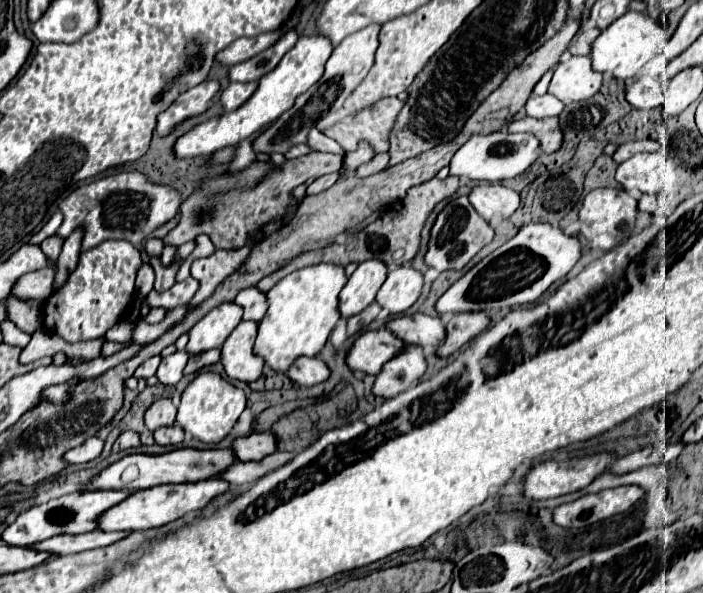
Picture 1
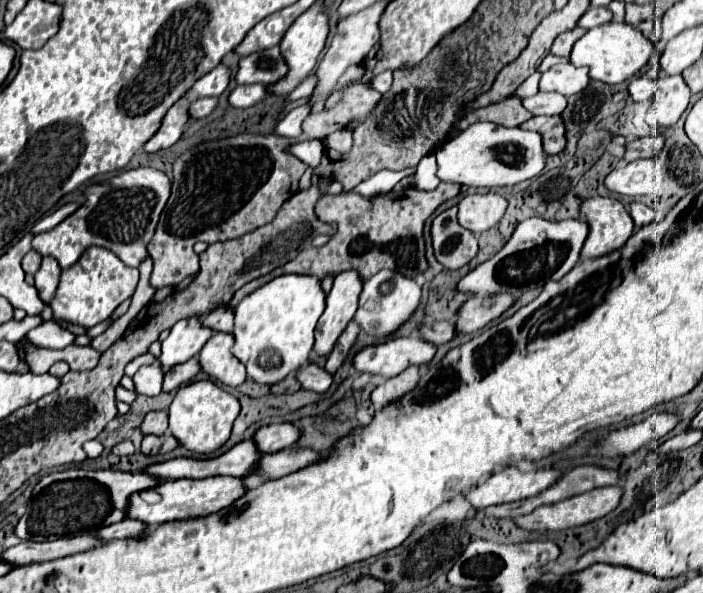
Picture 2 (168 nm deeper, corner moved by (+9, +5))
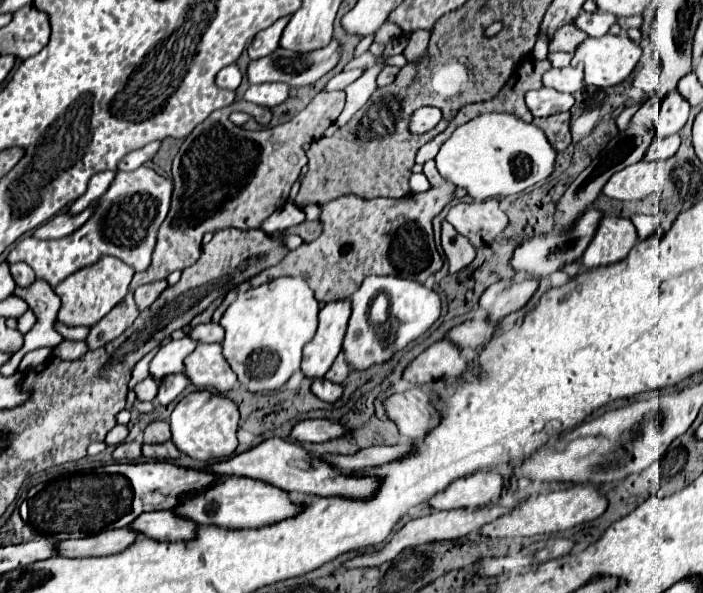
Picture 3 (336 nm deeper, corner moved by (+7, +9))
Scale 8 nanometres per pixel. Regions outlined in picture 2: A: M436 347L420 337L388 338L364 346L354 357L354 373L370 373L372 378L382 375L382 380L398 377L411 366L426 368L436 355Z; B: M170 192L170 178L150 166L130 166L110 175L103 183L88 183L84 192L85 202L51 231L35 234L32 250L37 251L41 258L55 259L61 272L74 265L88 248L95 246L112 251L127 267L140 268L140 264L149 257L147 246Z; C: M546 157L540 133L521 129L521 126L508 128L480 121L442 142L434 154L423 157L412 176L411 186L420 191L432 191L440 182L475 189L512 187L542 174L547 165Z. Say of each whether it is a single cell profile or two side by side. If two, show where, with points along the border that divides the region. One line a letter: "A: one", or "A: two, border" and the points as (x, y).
A: one
B: one
C: two, border (433, 154), (436, 163), (435, 175), (441, 181)

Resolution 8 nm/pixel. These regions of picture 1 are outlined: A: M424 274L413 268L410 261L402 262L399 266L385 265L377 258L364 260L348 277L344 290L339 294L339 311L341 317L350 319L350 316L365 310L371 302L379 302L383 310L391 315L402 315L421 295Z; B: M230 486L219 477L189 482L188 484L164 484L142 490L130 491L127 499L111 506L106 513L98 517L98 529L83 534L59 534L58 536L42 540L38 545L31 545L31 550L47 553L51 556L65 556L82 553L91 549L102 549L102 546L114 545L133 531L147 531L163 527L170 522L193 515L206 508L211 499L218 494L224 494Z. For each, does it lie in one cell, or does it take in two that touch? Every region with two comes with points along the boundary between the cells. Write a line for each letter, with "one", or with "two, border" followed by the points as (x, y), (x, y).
A: two, border (388, 265), (386, 277), (376, 291), (375, 300)
B: two, border (98, 529), (103, 531), (122, 530), (127, 533)

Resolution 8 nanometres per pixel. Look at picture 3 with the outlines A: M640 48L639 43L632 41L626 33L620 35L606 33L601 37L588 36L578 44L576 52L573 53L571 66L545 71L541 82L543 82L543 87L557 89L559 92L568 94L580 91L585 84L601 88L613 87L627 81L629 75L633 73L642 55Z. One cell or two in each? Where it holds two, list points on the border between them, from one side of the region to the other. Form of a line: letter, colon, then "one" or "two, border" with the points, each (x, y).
A: two, border (571, 66), (579, 64), (582, 66), (585, 83)

